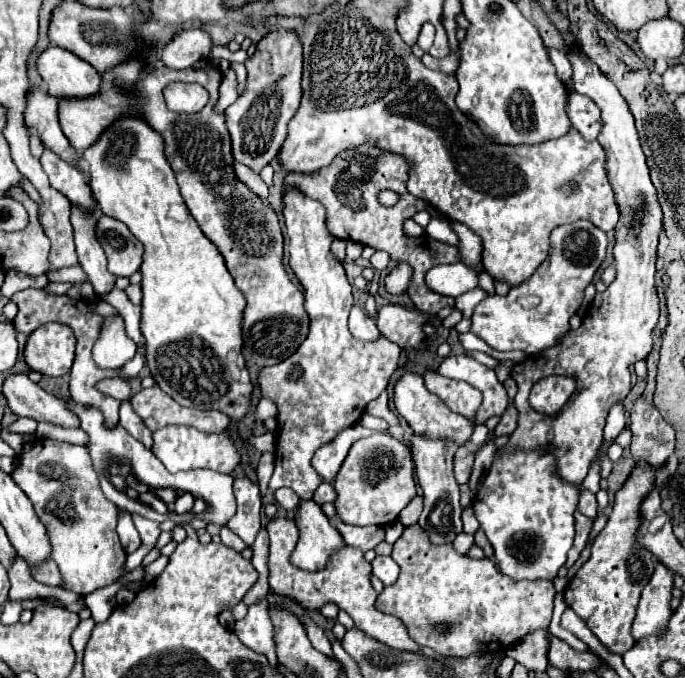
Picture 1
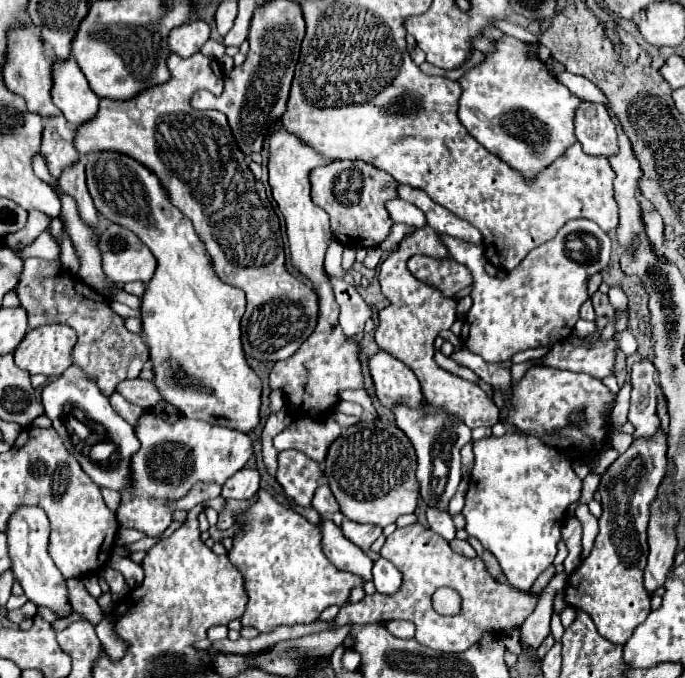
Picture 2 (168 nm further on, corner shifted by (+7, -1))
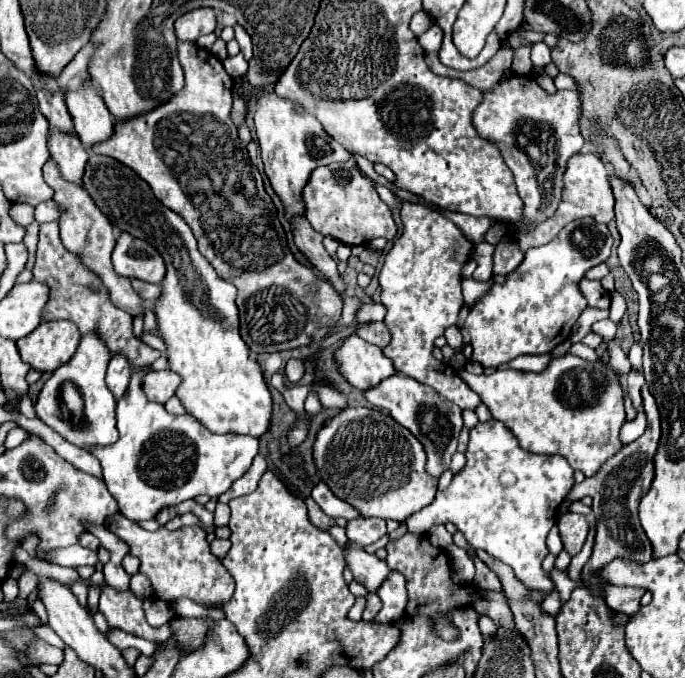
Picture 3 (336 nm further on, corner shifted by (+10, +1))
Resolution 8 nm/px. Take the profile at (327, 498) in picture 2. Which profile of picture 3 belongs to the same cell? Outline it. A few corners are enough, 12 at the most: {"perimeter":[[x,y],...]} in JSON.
{"perimeter":[[324,481],[312,499],[328,517],[356,519],[360,513],[338,499]]}

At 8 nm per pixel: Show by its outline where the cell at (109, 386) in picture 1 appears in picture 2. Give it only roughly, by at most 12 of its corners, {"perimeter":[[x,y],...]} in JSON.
{"perimeter":[[127,379],[115,387],[141,409],[153,407],[163,397],[153,381]]}

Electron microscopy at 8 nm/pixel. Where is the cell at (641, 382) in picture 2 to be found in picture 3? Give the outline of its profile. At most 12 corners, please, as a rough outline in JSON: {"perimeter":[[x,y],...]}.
{"perimeter":[[632,343],[628,359],[634,369],[642,369],[642,347]]}

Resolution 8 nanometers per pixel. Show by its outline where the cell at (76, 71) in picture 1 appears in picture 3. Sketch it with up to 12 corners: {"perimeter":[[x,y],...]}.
{"perimeter":[[92,83],[66,105],[86,147],[110,139],[114,117]]}

